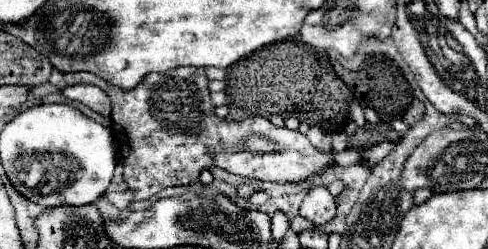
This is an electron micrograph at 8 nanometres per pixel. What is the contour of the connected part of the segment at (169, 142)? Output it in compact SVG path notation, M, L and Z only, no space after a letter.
M174 67L164 73L148 73L134 89L118 89L116 85L106 83L104 79L92 75L92 73L66 73L64 81L68 85L78 83L90 83L106 91L106 95L112 101L112 131L120 145L120 157L124 165L124 181L128 183L128 189L132 189L134 197L130 203L148 199L168 185L190 185L198 181L198 175L202 169L208 169L210 165L222 167L228 173L240 175L240 177L252 177L260 181L276 181L276 183L300 183L306 181L310 175L324 171L332 165L330 153L320 153L312 147L306 135L300 131L290 131L286 127L278 129L268 119L262 121L226 121L218 117L212 109L210 89L208 89L208 75L204 67Z

